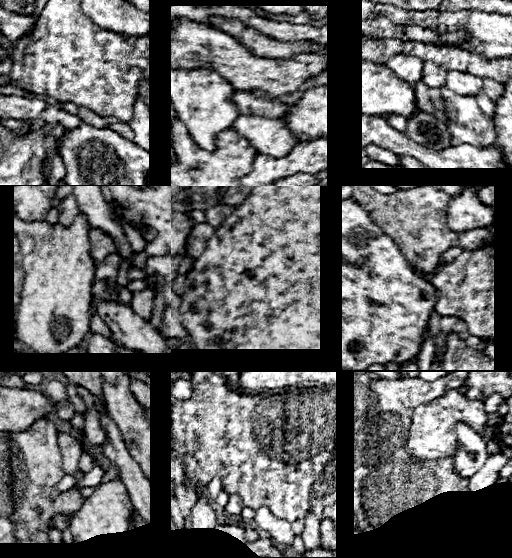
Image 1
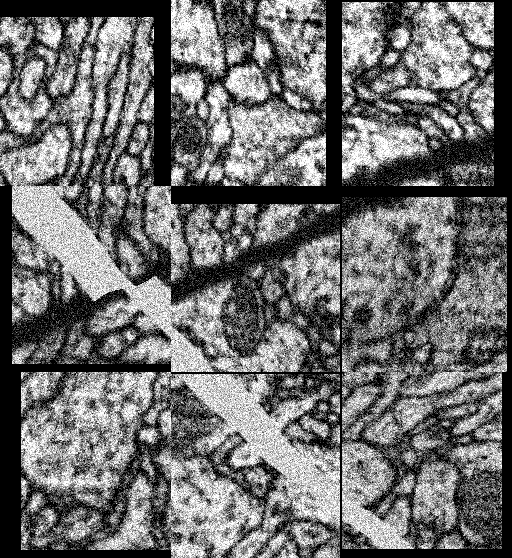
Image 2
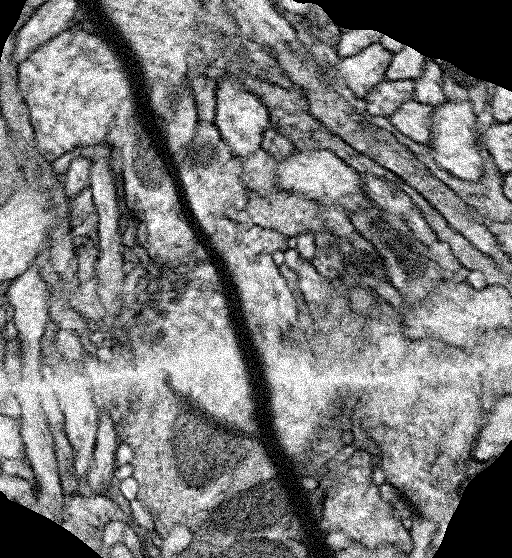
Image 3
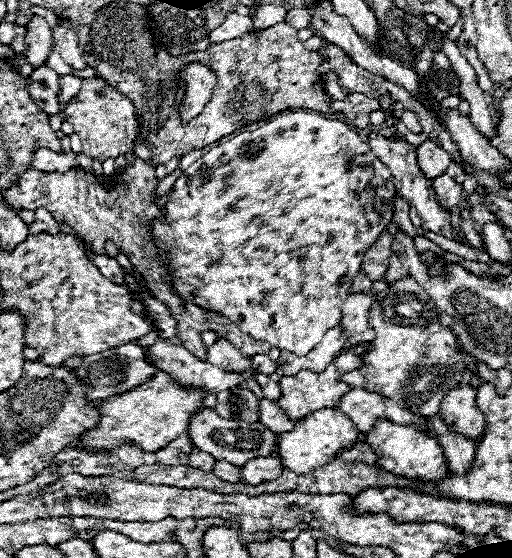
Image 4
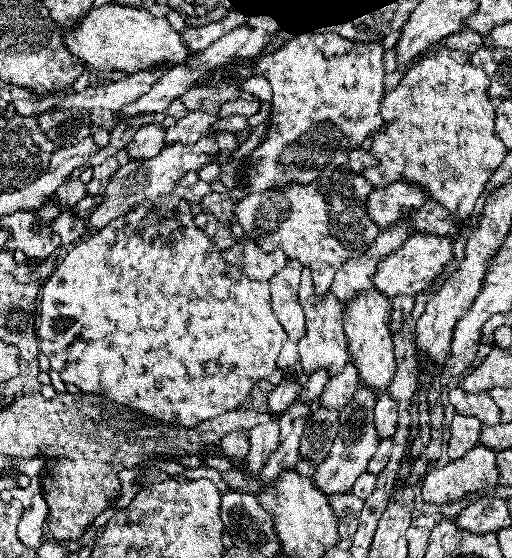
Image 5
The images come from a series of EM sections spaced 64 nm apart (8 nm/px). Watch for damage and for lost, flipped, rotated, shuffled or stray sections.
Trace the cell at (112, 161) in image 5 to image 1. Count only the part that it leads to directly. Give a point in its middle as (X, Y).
(141, 392)

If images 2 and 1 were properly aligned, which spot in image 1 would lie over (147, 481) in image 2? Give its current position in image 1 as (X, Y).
(27, 110)

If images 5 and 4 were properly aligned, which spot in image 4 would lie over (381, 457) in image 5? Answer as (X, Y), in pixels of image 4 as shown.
(234, 474)

